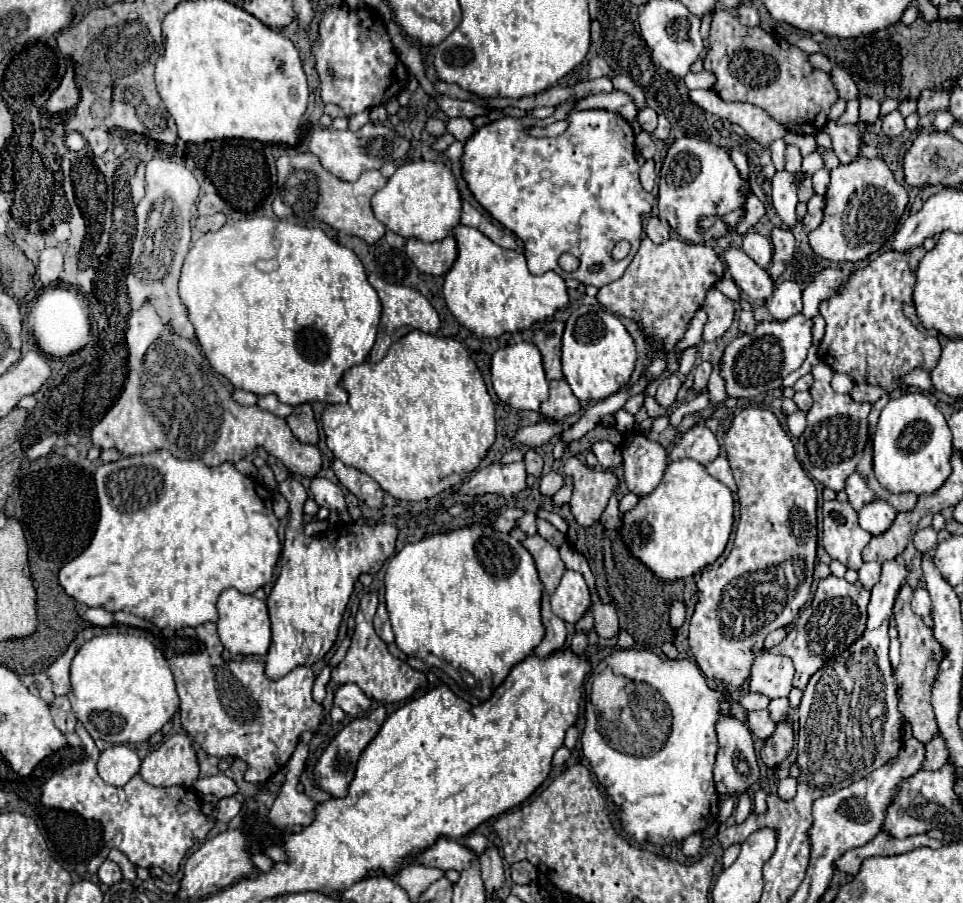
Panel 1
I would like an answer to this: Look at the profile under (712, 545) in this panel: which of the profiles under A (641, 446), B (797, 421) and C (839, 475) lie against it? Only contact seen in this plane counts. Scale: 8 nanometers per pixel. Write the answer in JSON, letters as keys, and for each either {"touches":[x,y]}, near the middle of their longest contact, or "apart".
{"A":{"touches":[658,484]},"B":"apart","C":"apart"}

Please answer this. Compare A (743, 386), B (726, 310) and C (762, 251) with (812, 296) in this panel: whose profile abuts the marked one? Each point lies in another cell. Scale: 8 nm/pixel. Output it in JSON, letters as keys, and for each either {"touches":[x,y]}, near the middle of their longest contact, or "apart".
{"A":{"touches":[805,316]},"B":"apart","C":"apart"}

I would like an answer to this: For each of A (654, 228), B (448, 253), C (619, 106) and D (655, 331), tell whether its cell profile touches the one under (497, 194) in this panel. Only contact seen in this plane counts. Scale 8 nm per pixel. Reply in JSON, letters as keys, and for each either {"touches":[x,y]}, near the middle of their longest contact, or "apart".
{"A":{"touches":[645,220]},"B":"apart","C":{"touches":[599,108]},"D":{"touches":[625,269]}}

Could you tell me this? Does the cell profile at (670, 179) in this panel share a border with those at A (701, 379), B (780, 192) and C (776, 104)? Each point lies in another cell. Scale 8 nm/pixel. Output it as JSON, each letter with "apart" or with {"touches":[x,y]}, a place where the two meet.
{"A":"apart","B":"apart","C":"apart"}

